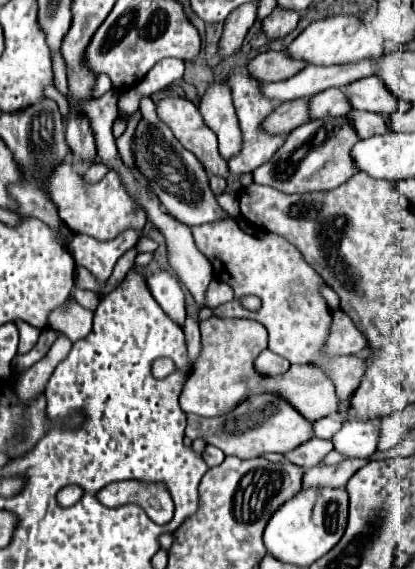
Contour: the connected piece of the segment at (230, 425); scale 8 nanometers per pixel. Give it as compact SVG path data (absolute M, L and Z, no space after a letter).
M265 392L255 394L247 398L243 404L239 404L231 414L219 416L219 418L199 418L195 414L187 414L187 430L185 434L195 440L203 438L207 444L219 446L227 456L237 458L257 458L265 452L277 452L287 454L295 450L297 446L305 444L313 438L313 424L303 418L289 402L285 402L281 396Z

